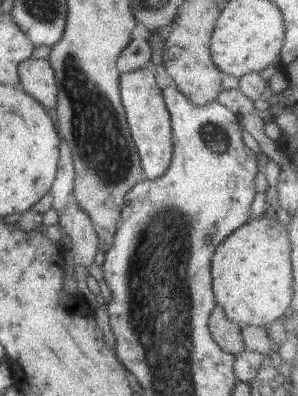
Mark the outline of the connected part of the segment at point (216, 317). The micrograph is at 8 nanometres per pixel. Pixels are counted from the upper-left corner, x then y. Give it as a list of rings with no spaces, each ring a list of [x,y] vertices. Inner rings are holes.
[[[219,304],[213,308],[209,317],[210,334],[215,344],[234,357],[246,349],[240,329],[240,326],[232,323],[226,317],[225,311]]]

